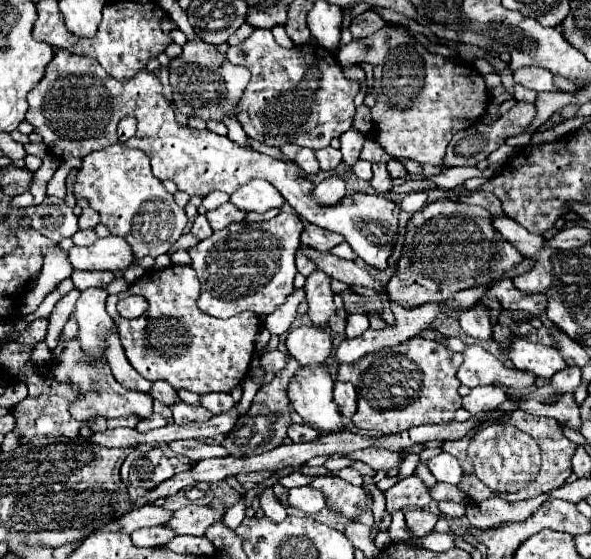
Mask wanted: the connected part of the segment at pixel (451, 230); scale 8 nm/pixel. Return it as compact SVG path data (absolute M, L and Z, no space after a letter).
M439 199L417 211L407 221L405 229L403 251L397 261L397 269L387 283L387 295L391 301L399 305L447 303L457 291L465 289L465 279L489 279L479 303L485 299L497 299L503 309L525 309L535 317L545 313L545 293L521 293L515 289L513 281L505 277L523 261L523 255L513 243L495 231L493 215L485 207Z

